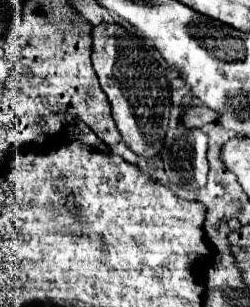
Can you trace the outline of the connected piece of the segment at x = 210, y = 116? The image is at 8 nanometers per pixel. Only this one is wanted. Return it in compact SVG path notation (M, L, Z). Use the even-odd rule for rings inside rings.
M194 106L190 110L186 110L182 114L182 122L188 126L188 128L202 128L204 124L210 124L210 122L216 122L220 118L218 112L206 108L206 106Z

